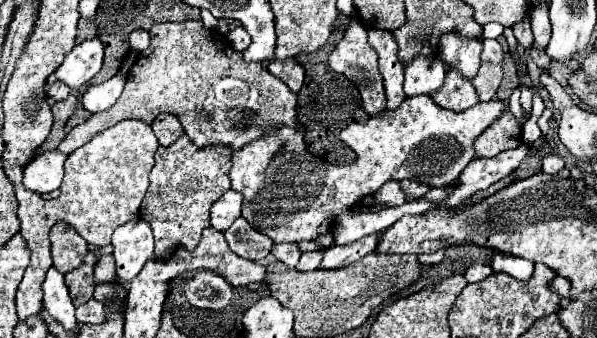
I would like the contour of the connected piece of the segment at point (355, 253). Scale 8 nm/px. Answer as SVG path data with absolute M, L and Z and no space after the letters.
M372 234L372 236L364 236L352 244L344 244L344 246L338 246L334 244L330 250L324 252L324 260L320 264L320 268L328 270L328 268L344 268L360 258L364 258L366 254L374 252L376 250L376 244L380 242L380 236L382 234Z

